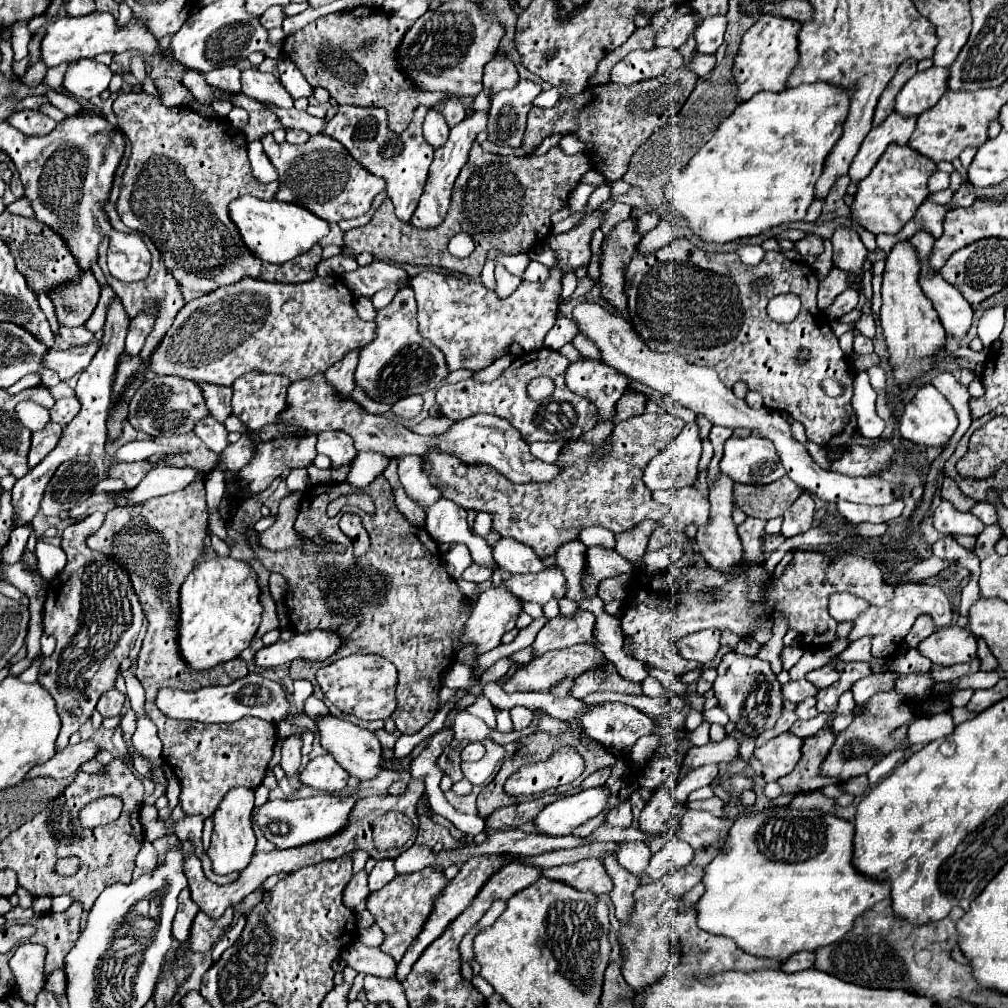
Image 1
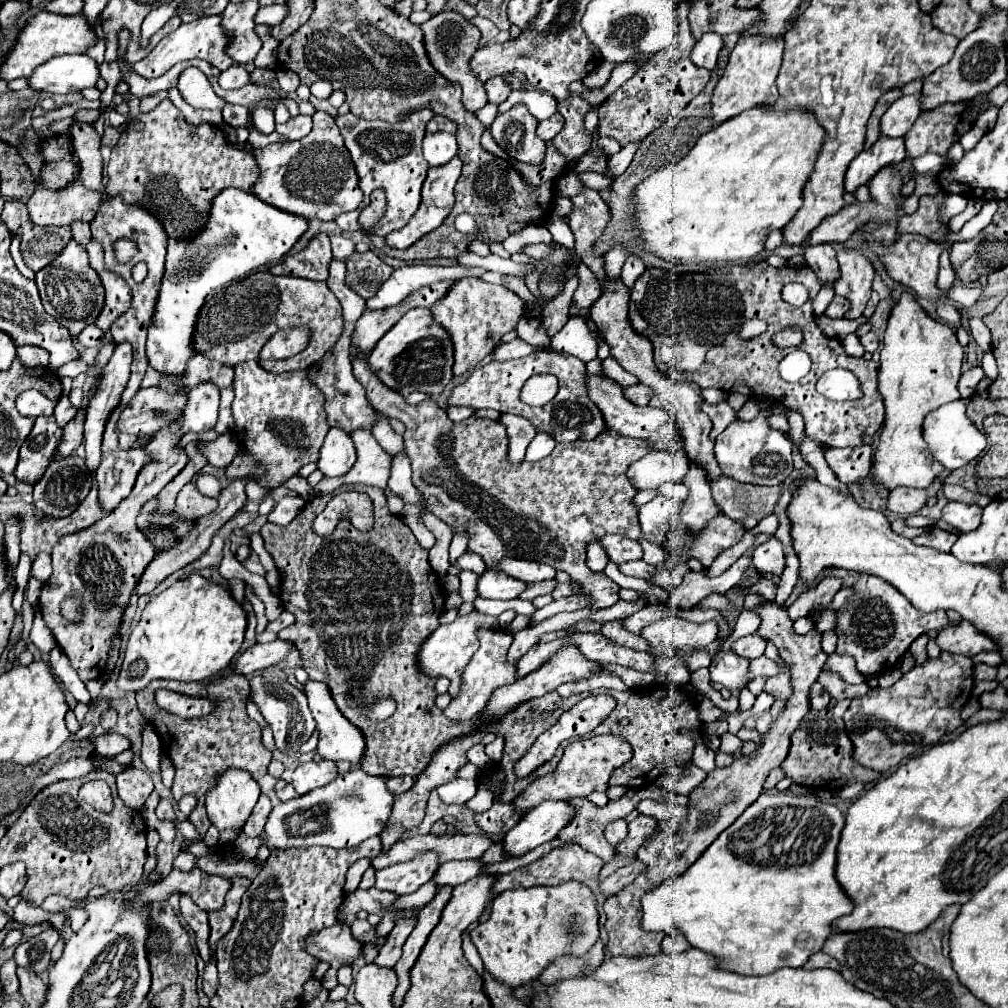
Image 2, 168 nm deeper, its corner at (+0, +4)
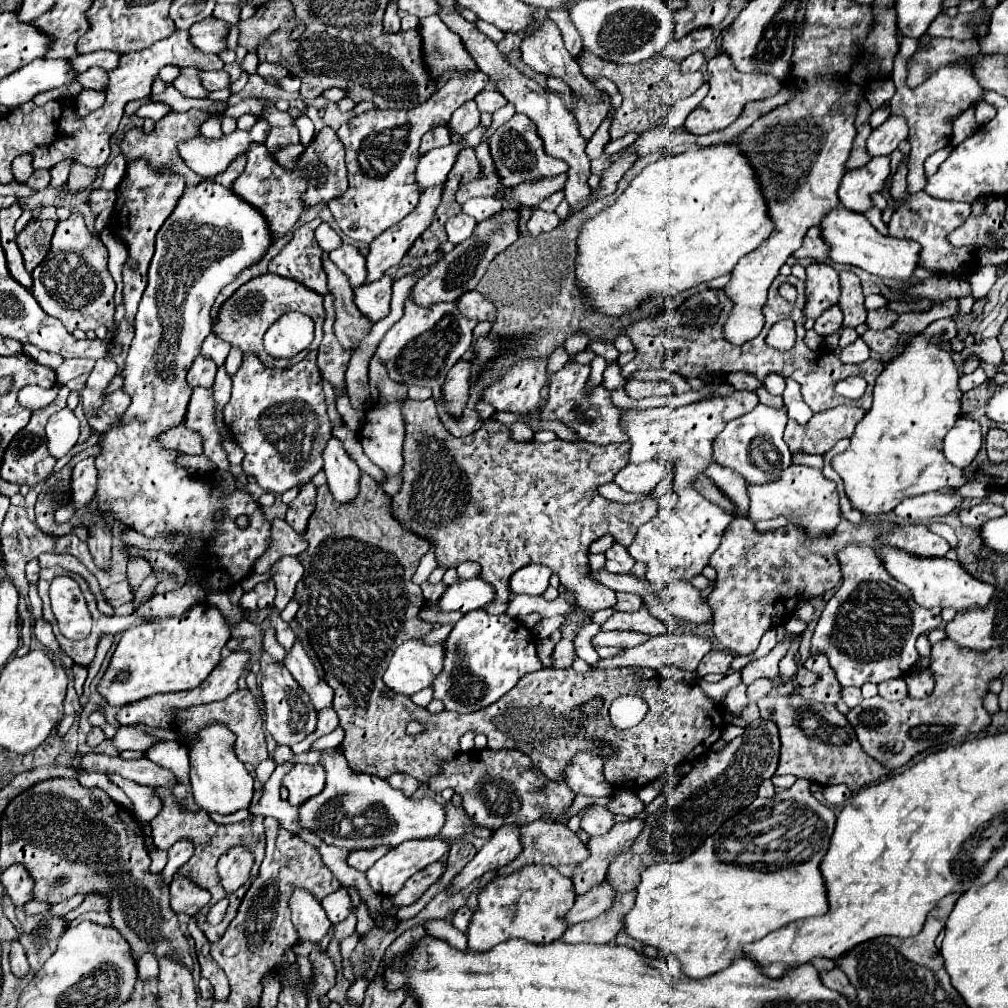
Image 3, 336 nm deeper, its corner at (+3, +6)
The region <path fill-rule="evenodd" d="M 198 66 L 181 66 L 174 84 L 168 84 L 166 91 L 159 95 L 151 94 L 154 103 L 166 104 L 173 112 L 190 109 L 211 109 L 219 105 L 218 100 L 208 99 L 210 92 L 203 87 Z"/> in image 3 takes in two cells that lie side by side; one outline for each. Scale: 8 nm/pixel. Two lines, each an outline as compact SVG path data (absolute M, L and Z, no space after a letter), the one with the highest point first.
M181 66L179 74L174 79L174 86L187 98L208 98L210 92L203 87L198 66Z
M168 84L166 91L159 95L151 94L154 103L166 104L173 112L184 112L190 109L211 109L219 105L218 100L208 98L187 98L181 94L174 84Z

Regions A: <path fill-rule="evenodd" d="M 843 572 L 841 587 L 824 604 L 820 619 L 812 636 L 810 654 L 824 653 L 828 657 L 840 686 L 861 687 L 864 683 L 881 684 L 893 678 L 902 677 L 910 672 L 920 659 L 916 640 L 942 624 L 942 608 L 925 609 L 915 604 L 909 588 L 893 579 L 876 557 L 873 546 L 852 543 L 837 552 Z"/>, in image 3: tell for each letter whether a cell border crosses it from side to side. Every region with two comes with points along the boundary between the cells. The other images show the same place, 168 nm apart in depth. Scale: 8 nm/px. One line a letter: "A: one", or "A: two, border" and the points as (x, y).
A: one

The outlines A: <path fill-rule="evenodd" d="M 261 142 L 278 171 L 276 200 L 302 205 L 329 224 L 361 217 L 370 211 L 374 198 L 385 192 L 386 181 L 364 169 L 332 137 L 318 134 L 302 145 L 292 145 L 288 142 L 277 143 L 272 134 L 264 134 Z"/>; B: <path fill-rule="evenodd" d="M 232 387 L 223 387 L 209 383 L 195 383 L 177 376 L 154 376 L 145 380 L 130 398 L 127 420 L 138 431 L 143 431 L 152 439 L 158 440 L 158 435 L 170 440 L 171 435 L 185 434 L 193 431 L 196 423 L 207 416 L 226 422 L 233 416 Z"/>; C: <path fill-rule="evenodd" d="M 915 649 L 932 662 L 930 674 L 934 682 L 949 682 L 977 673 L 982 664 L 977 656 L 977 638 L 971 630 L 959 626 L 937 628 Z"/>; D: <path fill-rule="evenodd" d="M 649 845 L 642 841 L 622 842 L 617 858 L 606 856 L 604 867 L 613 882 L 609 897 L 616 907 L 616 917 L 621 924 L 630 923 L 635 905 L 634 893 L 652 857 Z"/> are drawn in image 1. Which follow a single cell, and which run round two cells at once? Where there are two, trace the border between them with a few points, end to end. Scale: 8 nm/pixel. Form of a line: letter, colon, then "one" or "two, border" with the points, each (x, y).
A: one
B: two, border (199, 384), (198, 386), (201, 389), (205, 405), (211, 415)
C: two, border (977, 656), (969, 661), (948, 666), (940, 664), (933, 666)
D: two, border (617, 858), (616, 861), (618, 863), (640, 878)

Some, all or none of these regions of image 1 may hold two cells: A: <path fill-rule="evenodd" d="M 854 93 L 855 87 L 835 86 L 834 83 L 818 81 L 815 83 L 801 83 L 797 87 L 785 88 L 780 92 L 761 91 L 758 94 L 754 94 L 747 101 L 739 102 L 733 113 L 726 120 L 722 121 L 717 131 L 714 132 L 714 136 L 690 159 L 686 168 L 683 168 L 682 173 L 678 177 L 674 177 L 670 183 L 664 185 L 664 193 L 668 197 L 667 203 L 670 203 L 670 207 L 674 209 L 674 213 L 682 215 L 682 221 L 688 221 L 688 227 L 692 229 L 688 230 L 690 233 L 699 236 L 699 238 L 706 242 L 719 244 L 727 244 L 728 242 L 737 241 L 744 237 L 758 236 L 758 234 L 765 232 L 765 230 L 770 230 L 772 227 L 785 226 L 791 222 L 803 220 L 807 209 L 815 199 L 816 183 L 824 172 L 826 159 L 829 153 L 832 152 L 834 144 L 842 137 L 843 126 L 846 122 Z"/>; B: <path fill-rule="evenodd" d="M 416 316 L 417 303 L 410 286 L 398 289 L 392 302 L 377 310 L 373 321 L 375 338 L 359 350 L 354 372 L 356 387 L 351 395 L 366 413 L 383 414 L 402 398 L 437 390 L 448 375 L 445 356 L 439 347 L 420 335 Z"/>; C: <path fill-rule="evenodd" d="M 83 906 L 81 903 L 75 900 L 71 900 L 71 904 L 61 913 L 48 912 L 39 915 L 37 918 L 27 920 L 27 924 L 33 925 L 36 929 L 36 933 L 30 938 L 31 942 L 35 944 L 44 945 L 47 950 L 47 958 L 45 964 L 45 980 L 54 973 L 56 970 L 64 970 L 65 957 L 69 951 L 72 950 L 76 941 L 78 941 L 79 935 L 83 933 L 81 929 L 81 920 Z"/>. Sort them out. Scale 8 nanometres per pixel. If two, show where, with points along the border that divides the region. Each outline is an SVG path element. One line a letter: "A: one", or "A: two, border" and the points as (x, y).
A: one
B: two, border (356, 386), (375, 401), (390, 406)
C: one

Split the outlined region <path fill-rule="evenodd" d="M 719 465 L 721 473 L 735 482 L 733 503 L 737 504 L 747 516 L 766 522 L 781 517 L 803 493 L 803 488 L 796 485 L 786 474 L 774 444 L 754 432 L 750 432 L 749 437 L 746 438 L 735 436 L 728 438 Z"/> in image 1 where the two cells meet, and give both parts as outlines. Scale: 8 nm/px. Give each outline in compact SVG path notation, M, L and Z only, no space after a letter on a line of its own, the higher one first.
M754 432L746 438L728 438L719 465L732 482L745 485L773 483L786 474L774 444Z
M787 474L773 483L765 485L733 485L733 503L737 504L747 516L762 519L781 517L786 509L803 493Z

